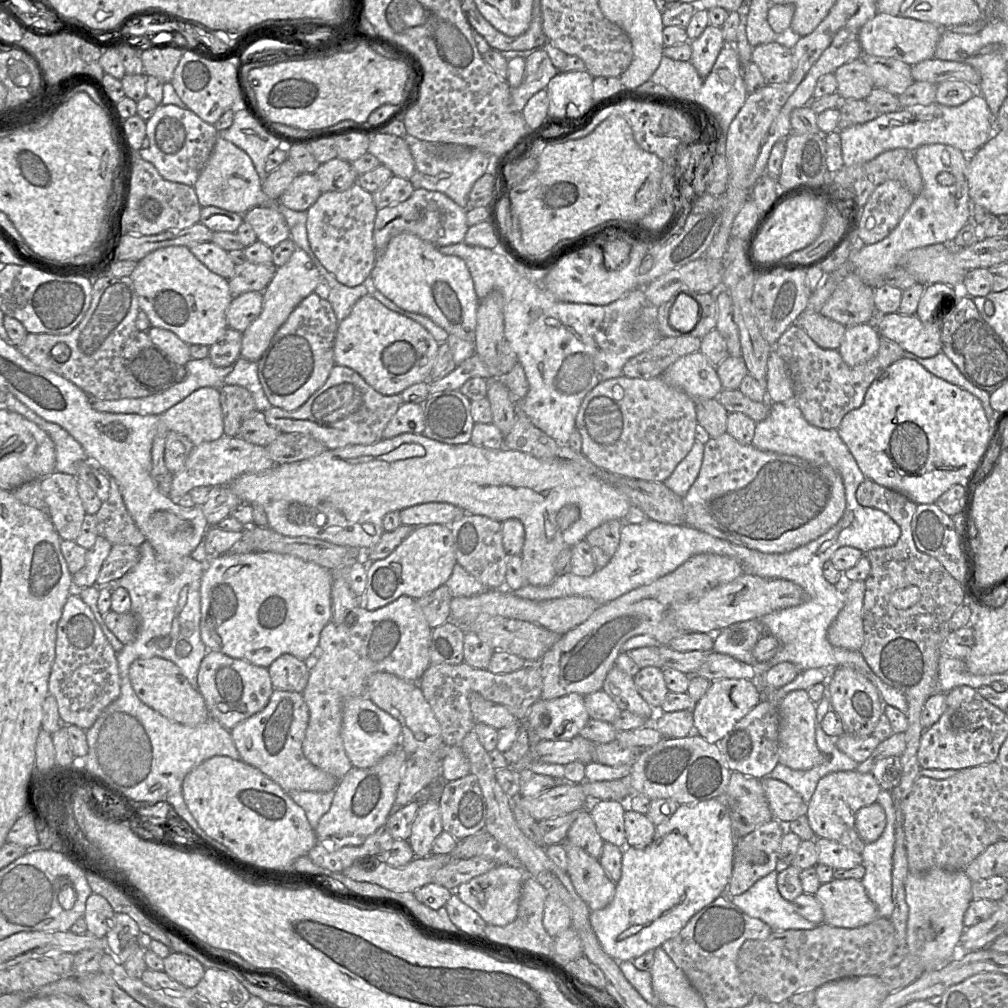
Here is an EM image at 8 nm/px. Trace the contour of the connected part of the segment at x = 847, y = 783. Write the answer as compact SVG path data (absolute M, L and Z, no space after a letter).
M856 770L838 771L822 777L807 804L805 814L815 836L834 840L861 854L866 843L856 830L856 814L862 807L876 802L881 789L872 773L860 773Z

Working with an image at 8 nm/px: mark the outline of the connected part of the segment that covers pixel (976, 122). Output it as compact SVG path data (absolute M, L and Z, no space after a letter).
M975 94L959 106L933 102L883 113L871 121L840 130L839 135L844 166L852 166L868 162L889 150L904 148L914 151L927 144L946 144L962 153L974 153L993 136L995 130L995 118L986 100L981 94Z

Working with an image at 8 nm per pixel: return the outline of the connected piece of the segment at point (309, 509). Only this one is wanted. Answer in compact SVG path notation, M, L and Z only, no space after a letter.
M408 433L400 434L389 439L381 439L380 441L370 445L355 444L337 449L326 449L319 455L305 460L276 464L273 468L262 473L242 474L233 480L228 486L233 493L240 498L242 503L259 504L264 508L267 515L268 528L271 530L289 537L306 536L317 538L333 544L345 546L350 550L364 551L374 547L385 532L383 527L383 518L387 513L391 511L400 512L405 508L428 502L449 503L461 508L468 514L486 516L500 523L510 518L516 518L521 521L525 531L524 544L520 554L522 559L523 575L527 584L534 586L545 586L554 580L557 576L554 569L554 562L557 555L564 548L571 548L576 543L585 540L590 531L609 520L617 519L622 521L623 524L623 519L631 507L631 504L626 497L619 493L615 488L588 474L579 467L573 467L572 465L557 461L539 459L528 453L507 448L488 449L475 446L471 442L465 444L448 444L431 439L424 434Z

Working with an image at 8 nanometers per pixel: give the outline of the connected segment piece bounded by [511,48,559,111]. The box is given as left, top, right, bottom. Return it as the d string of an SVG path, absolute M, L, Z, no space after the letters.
M544 48L534 51L525 59L525 63L526 66L522 83L517 88L511 88L512 103L515 106L515 111L523 111L528 100L540 90L546 89L549 81L559 72L553 65Z

